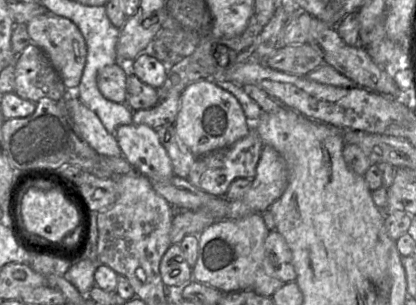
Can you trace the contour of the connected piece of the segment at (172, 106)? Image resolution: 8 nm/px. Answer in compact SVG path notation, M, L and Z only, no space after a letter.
M181 93L172 94L149 109L134 110L132 121L135 124L145 124L154 129L158 129L163 125L174 124L180 102Z

